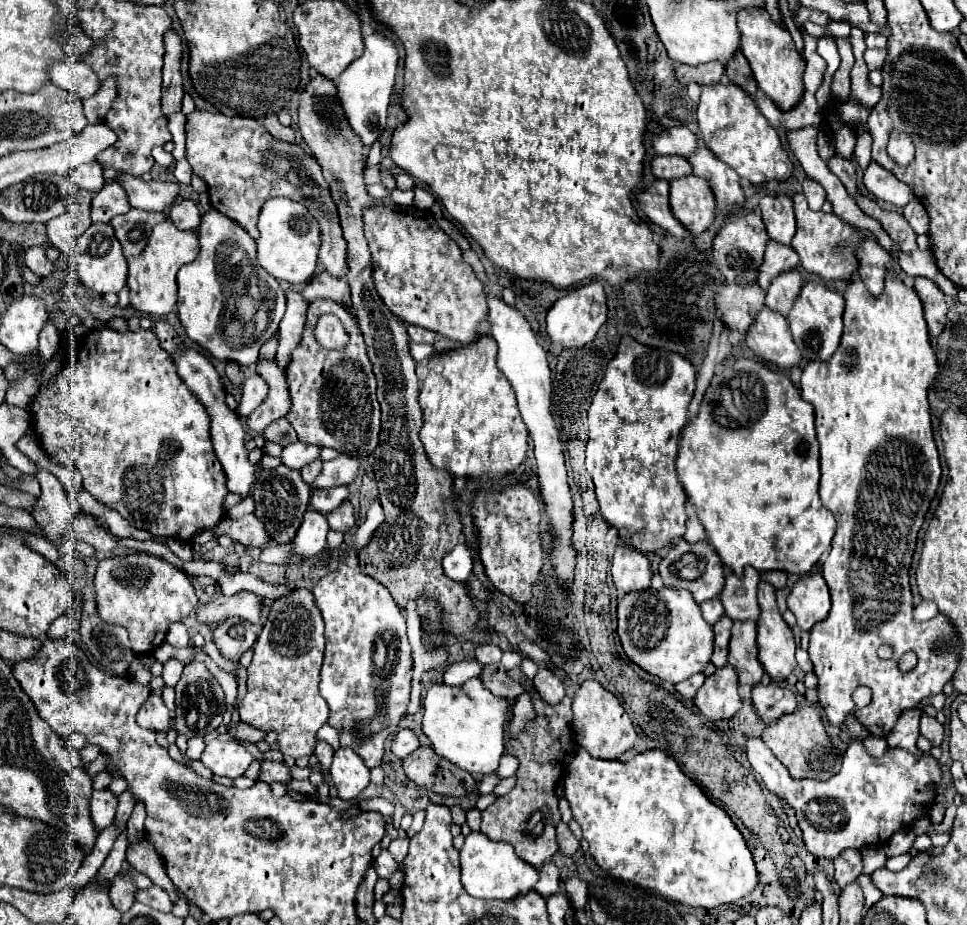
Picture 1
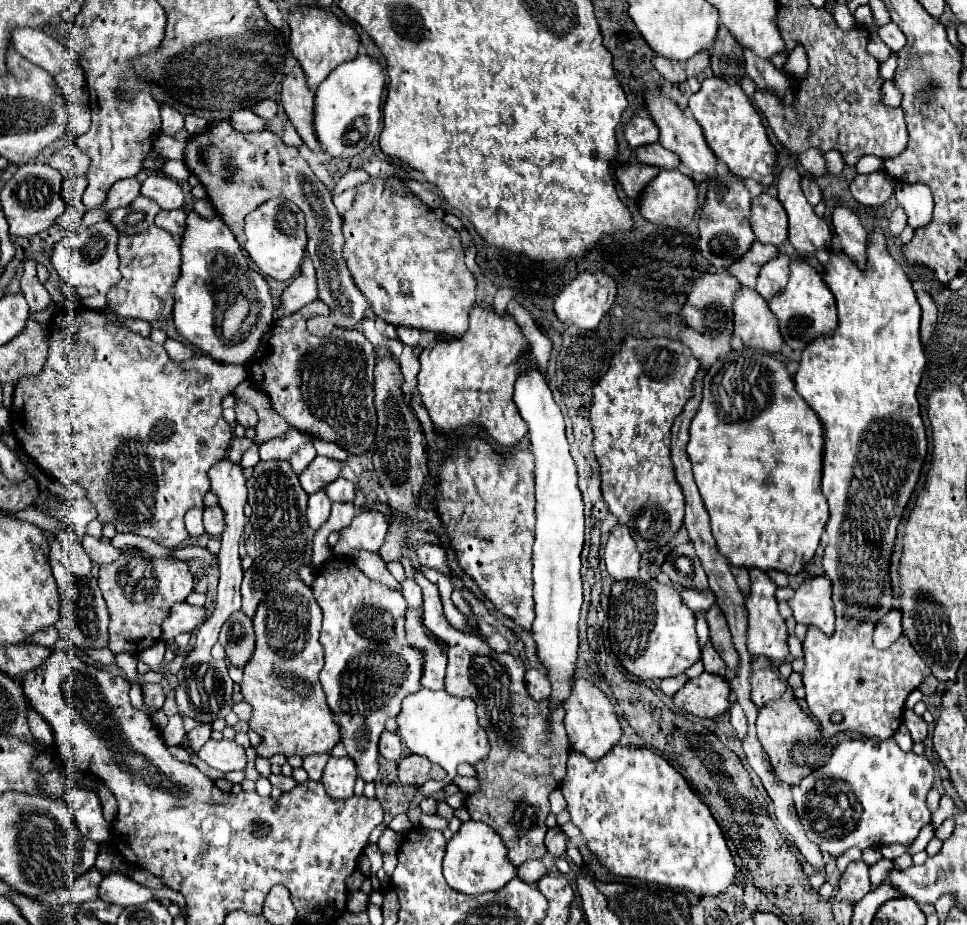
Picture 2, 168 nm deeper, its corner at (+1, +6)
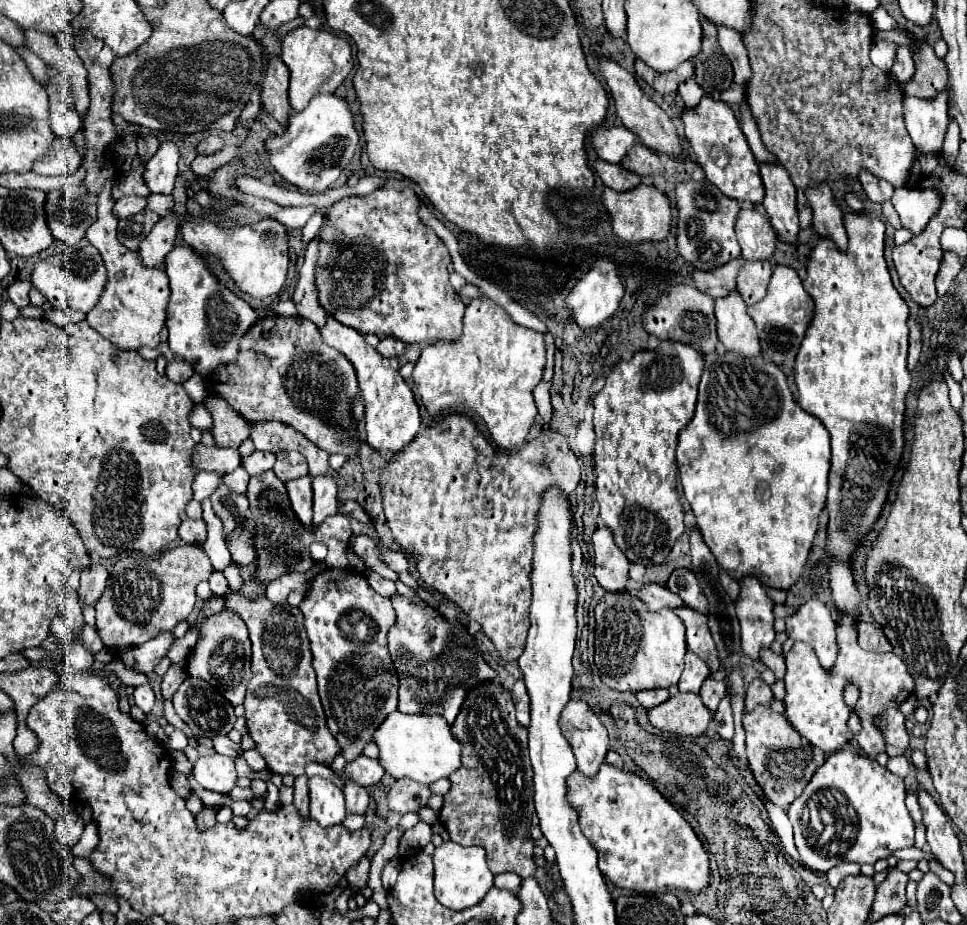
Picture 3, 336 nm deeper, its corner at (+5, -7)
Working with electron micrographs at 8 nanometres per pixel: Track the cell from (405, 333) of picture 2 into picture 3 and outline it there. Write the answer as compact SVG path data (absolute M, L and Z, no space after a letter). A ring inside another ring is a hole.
M387 337L387 339L381 339L375 349L377 349L383 357L387 357L387 359L395 359L395 357L399 357L399 355L403 353L405 345L403 345L401 341L393 339L393 337Z

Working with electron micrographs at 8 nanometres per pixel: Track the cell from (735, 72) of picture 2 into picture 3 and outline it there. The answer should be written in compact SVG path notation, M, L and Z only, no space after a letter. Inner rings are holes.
M701 17L703 37L701 37L701 53L695 57L695 81L697 85L713 99L719 97L723 89L733 83L733 69L729 59L717 45L717 29L715 25Z

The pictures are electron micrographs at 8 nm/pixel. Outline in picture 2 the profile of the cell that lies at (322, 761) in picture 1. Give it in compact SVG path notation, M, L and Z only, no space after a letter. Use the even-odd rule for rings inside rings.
M317 754L317 756L305 756L303 758L303 768L307 770L309 774L309 780L321 780L323 776L323 768L329 760L329 754Z

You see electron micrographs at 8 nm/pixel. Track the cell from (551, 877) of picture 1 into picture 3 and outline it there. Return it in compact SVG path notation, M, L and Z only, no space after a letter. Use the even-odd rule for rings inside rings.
M501 873L501 875L495 875L493 885L497 885L499 889L517 891L519 885L521 885L521 877L519 875L513 875L513 873Z

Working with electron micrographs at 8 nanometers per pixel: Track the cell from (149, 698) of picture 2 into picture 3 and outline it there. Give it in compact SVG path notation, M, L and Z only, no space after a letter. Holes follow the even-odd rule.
M143 683L139 687L133 689L133 699L135 699L135 705L143 711L143 713L149 713L151 707L155 705L155 695L153 695L153 689L149 683Z

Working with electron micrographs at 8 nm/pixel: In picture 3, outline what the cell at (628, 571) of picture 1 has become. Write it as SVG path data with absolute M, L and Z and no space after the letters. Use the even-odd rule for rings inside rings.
M599 523L591 537L593 545L593 565L595 579L607 593L617 593L625 587L629 579L629 561L623 551L615 545L613 533Z

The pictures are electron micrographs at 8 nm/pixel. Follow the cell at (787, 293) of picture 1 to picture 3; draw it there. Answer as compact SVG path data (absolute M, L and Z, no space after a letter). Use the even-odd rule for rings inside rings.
M745 261L745 265L741 265L741 273L737 277L737 293L745 299L747 305L753 305L765 297L771 271L773 265L769 261Z

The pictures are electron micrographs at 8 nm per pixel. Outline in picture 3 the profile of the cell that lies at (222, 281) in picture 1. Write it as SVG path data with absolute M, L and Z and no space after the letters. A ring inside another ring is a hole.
M175 247L165 257L165 273L171 289L167 305L169 347L177 357L187 361L195 373L207 377L213 369L237 357L241 337L259 317L243 299L219 283L201 257L189 247Z

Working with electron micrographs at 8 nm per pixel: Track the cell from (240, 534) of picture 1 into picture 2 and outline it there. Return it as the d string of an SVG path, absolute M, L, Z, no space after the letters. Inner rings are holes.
M219 506L205 508L205 512L203 512L203 524L205 524L207 534L221 536L221 532L225 530L225 516L223 516L221 508Z

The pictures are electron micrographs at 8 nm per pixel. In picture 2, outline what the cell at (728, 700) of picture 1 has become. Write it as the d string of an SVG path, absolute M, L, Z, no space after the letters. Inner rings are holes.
M703 672L701 676L689 680L673 698L675 704L689 714L699 718L715 718L729 708L731 688L727 678Z

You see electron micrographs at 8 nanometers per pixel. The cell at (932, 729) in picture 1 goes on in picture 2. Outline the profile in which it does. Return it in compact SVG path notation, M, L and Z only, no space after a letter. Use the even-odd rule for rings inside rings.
M907 708L907 710L905 710L903 720L905 720L905 726L907 726L907 728L909 728L909 732L911 732L913 742L923 742L923 740L927 738L929 724L927 724L921 716L917 716L911 708Z

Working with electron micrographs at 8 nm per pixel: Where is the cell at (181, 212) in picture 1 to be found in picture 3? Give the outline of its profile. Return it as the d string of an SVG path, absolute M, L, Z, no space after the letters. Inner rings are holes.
M167 215L151 229L151 233L141 241L137 255L145 267L157 267L163 263L165 255L175 247L175 235L181 219L177 215Z

